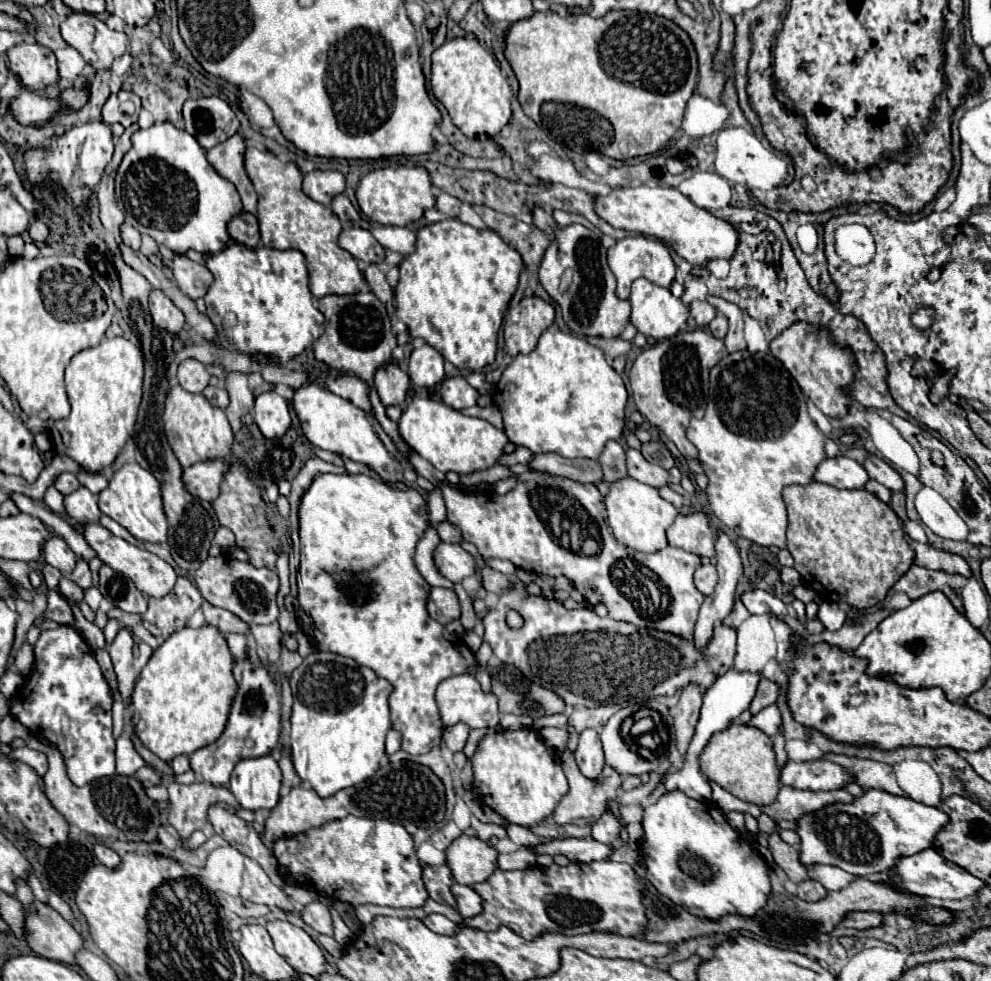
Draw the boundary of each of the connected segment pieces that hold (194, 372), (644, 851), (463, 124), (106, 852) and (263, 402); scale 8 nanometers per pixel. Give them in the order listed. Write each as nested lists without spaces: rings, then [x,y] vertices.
[[[185,359],[177,371],[179,385],[189,393],[201,393],[209,385],[209,377],[205,365],[197,359]]]
[[[681,791],[663,793],[653,805],[645,807],[643,831],[645,835],[639,851],[641,861],[647,867],[647,879],[659,893],[681,905],[687,913],[703,919],[719,919],[731,913],[741,917],[753,917],[765,905],[771,891],[769,867],[765,859],[753,849],[753,845],[727,823],[727,817],[715,803],[695,801]]]
[[[457,37],[443,43],[433,51],[431,61],[431,91],[469,139],[495,137],[509,123],[511,87],[493,55],[475,37]]]
[[[97,843],[95,845],[95,849],[93,849],[93,853],[95,853],[95,857],[97,857],[97,861],[101,863],[101,865],[105,865],[105,867],[109,867],[109,869],[113,869],[113,867],[117,867],[119,865],[119,855],[111,849],[111,847],[107,847],[105,843]]]
[[[265,391],[255,397],[253,417],[265,437],[283,437],[291,425],[289,403],[275,391]]]

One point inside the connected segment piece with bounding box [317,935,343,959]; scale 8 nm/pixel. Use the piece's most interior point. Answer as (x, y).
(329, 943)

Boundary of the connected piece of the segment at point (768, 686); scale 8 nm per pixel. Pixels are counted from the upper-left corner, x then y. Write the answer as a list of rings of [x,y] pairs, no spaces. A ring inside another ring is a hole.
[[[763,679],[759,689],[757,689],[757,697],[751,703],[751,713],[755,715],[761,709],[773,705],[777,701],[777,697],[779,697],[779,685],[775,681],[771,681],[771,679]]]

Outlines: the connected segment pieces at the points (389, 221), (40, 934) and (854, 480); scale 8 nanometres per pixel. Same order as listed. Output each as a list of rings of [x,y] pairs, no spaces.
[[[383,167],[367,173],[357,187],[357,201],[361,211],[381,225],[411,225],[423,217],[425,209],[435,205],[435,197],[431,193],[431,179],[423,167]]]
[[[35,901],[37,915],[25,919],[27,943],[29,947],[47,959],[61,963],[75,963],[75,953],[83,947],[81,935],[61,921],[61,915],[49,905]]]
[[[839,455],[835,459],[825,459],[817,467],[815,481],[833,485],[837,489],[863,489],[869,475],[861,463]]]

